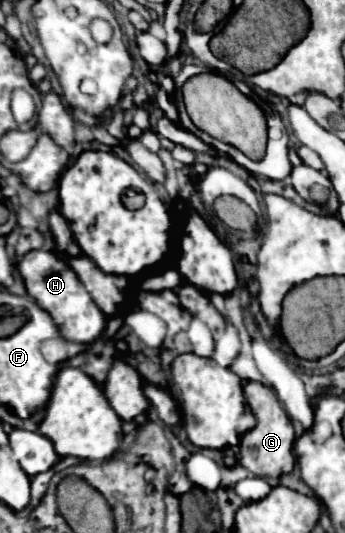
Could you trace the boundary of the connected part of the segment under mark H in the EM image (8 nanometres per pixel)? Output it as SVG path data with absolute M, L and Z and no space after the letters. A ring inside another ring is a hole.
M30 250L20 262L18 262L18 272L24 280L24 286L28 294L36 300L40 308L44 308L54 324L58 326L60 334L66 340L80 342L80 344L94 344L104 328L106 328L106 314L98 310L90 294L86 294L86 288L74 274L74 270L52 250Z

